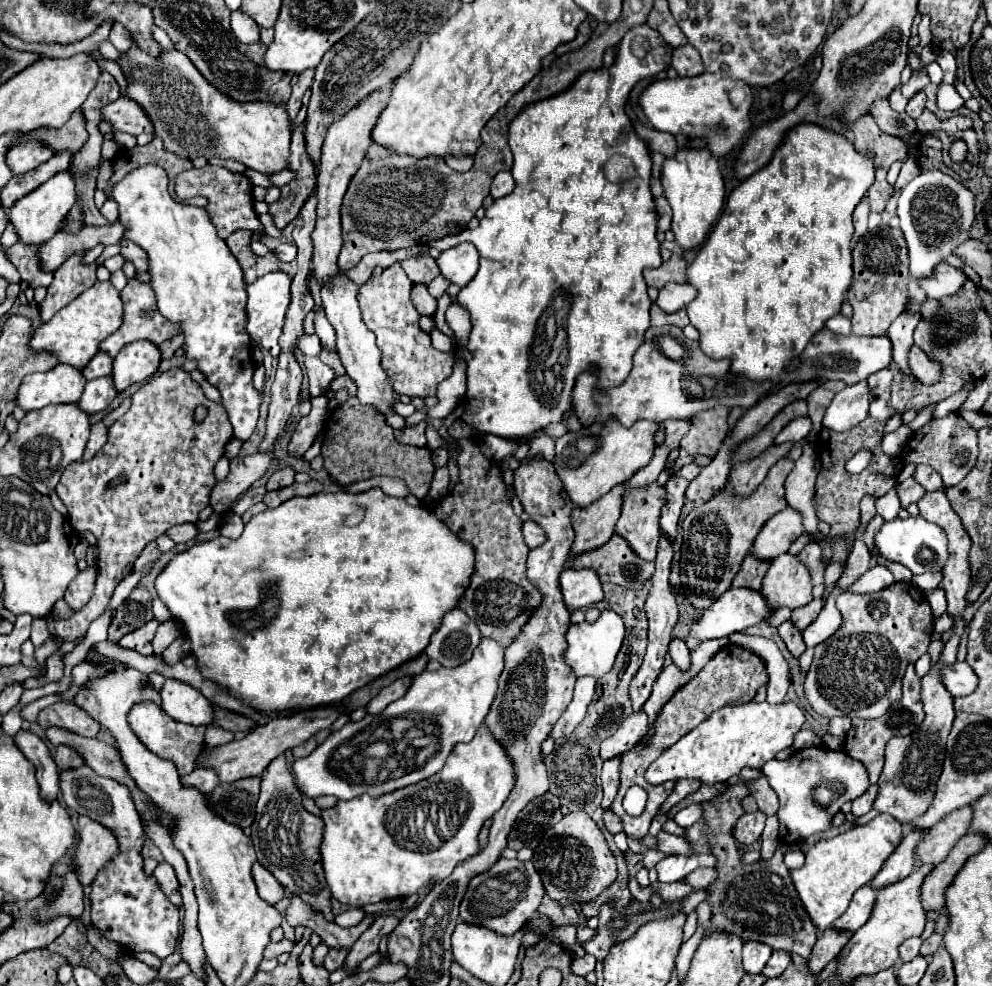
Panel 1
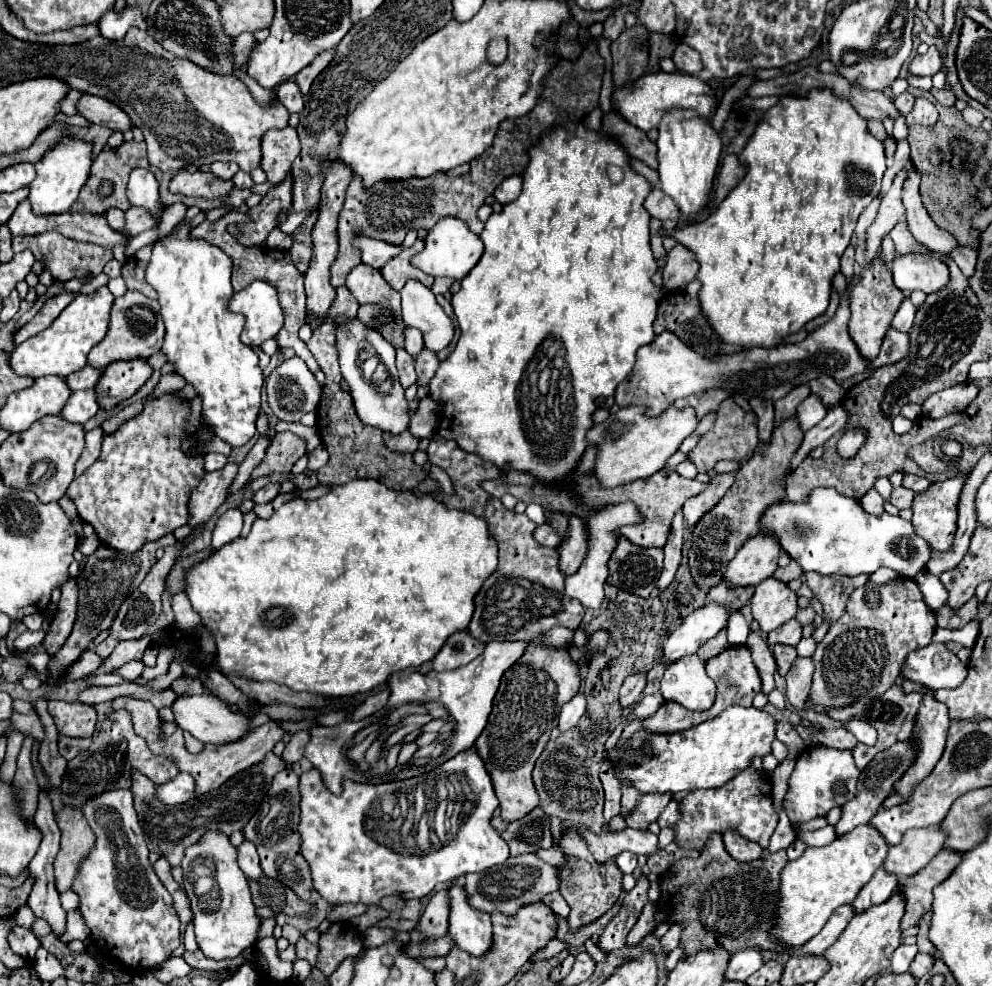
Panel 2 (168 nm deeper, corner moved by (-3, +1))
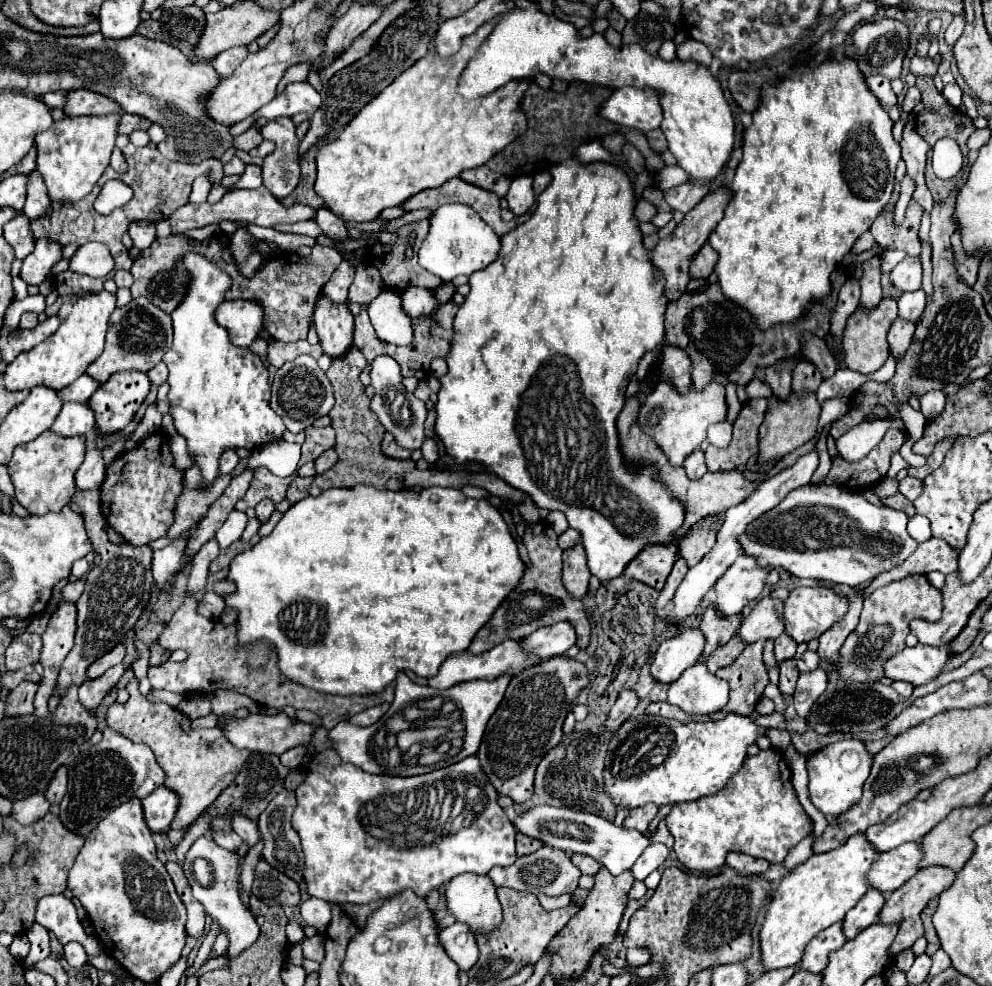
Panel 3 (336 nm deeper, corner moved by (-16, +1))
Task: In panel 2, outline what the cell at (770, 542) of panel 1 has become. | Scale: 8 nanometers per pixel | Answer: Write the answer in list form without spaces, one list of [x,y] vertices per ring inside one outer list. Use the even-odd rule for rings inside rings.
[[[757,534],[755,538],[747,540],[743,548],[735,554],[731,564],[727,564],[723,582],[729,588],[745,588],[757,586],[767,576],[771,576],[777,568],[777,558],[781,556],[781,548],[771,536]]]

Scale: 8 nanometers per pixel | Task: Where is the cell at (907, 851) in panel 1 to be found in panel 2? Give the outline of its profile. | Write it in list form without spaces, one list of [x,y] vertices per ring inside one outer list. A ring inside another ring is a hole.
[[[879,868],[873,874],[873,878],[867,882],[867,886],[863,886],[861,892],[857,894],[857,898],[853,900],[851,906],[855,908],[855,914],[865,912],[871,906],[883,904],[885,900],[891,898],[891,894],[895,892],[895,888],[897,888],[897,876],[891,876],[889,872],[885,872],[883,868]]]

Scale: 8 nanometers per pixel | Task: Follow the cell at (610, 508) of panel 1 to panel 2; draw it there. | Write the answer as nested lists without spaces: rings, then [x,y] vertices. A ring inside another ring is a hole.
[[[571,518],[565,538],[557,548],[559,552],[559,570],[569,576],[575,574],[581,566],[585,552],[587,552],[587,532],[581,518]]]

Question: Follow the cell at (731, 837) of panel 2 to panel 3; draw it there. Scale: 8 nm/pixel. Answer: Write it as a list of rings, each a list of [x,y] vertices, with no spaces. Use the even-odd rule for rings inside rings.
[[[728,852],[726,862],[728,862],[728,866],[736,868],[736,872],[742,872],[742,874],[764,874],[770,868],[768,860],[754,858],[754,856],[742,854],[742,852]]]

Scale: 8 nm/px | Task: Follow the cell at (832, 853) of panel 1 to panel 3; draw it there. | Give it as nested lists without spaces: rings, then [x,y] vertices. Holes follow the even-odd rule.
[[[854,834],[836,850],[812,854],[778,884],[760,930],[762,960],[766,970],[800,964],[808,942],[836,920],[842,920],[846,912],[868,892],[870,884],[866,876],[878,856],[880,852],[876,852],[876,848],[866,840],[866,834]]]

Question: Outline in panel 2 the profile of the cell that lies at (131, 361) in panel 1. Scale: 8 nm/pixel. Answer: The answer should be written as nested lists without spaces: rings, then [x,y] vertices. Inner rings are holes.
[[[145,360],[109,364],[95,386],[101,410],[111,410],[119,402],[131,398],[149,380],[151,374],[153,370]]]

